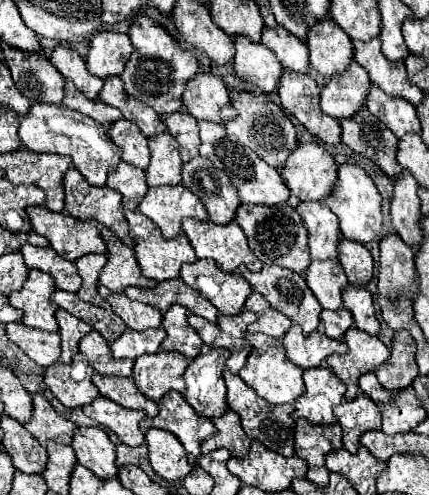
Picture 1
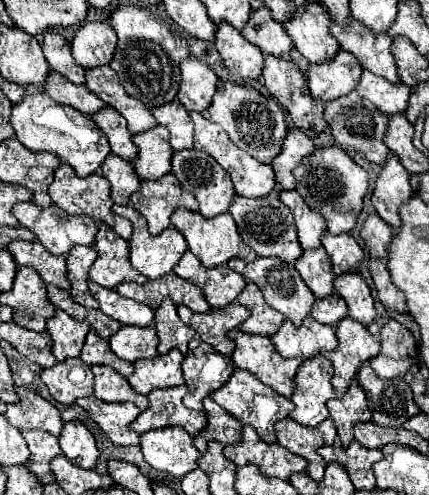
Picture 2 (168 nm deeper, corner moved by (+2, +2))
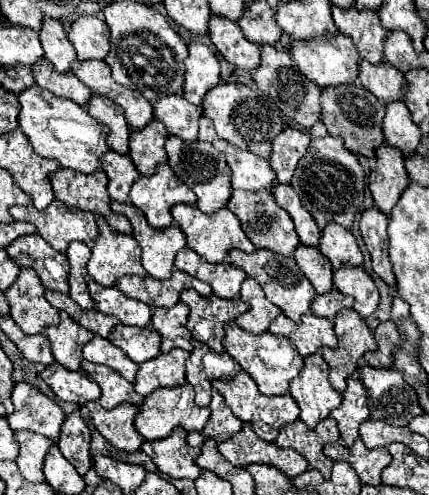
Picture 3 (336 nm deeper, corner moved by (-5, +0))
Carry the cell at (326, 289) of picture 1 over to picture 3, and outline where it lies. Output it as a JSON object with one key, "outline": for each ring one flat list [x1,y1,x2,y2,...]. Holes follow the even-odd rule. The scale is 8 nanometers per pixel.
{"outline":[[300,245,294,253,294,259,320,295,332,291,334,271,332,271,332,263,328,263,328,257,324,257,316,247]]}

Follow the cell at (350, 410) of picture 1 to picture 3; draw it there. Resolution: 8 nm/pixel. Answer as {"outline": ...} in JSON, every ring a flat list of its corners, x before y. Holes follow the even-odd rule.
{"outline":[[358,375,348,379,348,389,342,393,342,405,332,411,332,417,338,423,342,445,350,447,358,439,358,427,370,417,366,389,360,383]]}

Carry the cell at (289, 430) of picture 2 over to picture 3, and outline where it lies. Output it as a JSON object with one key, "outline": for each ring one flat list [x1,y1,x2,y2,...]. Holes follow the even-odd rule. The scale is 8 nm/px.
{"outline":[[326,417,314,429,308,429,300,419,296,419,294,423,284,425,280,429,274,443,278,447,292,447,302,457,306,457,310,467,318,469,322,477,328,479,334,463,322,453,322,447,326,443,336,443,338,439,340,439,340,431,338,431,336,421,332,417]]}

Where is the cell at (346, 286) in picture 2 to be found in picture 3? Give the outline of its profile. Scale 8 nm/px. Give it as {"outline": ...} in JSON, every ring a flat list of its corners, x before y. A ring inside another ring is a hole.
{"outline":[[340,267,338,271,334,271,334,287,340,293,352,295,356,299,354,309,362,317,370,317,378,309,378,289,362,267]]}

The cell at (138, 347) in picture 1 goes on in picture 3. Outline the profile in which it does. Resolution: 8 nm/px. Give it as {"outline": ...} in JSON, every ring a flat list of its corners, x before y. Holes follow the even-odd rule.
{"outline":[[118,325,108,339,138,365,160,355,160,333,148,327]]}

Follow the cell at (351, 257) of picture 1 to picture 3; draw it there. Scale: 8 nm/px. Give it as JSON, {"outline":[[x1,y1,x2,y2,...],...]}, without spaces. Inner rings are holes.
{"outline":[[330,223,328,227,322,229,322,239,320,239,320,247,318,247,332,263,334,269,340,269,340,267,360,267,362,261,364,261,364,255,356,243,356,237,336,225,336,223]]}

